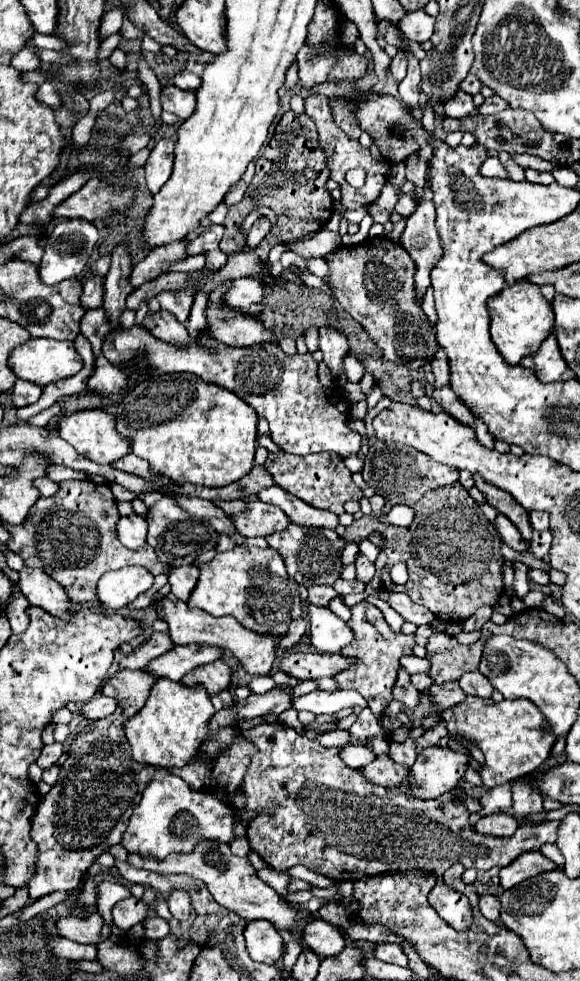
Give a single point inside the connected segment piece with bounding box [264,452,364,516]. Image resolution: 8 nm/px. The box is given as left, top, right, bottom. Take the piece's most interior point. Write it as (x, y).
(329, 487)

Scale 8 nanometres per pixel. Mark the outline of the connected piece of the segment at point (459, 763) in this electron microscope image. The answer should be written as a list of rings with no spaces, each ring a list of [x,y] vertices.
[[[426,746],[408,774],[408,796],[418,800],[432,800],[440,794],[452,792],[464,776],[468,756],[452,748]]]

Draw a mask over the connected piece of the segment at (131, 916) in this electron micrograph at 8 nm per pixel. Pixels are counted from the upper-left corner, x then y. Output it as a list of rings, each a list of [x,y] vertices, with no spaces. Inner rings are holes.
[[[134,896],[121,900],[112,908],[114,924],[120,926],[122,930],[130,930],[130,926],[134,926],[146,918],[148,908],[150,908],[150,904],[146,904],[143,899]]]

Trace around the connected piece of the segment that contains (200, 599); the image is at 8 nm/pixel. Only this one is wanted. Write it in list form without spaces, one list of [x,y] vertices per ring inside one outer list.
[[[234,546],[228,552],[220,552],[210,560],[208,564],[200,566],[200,578],[198,584],[188,600],[188,606],[202,608],[212,616],[234,616],[242,626],[270,636],[284,636],[288,630],[288,624],[302,616],[302,604],[298,596],[298,586],[288,578],[288,572],[284,568],[282,556],[272,548],[254,548],[254,546]]]

